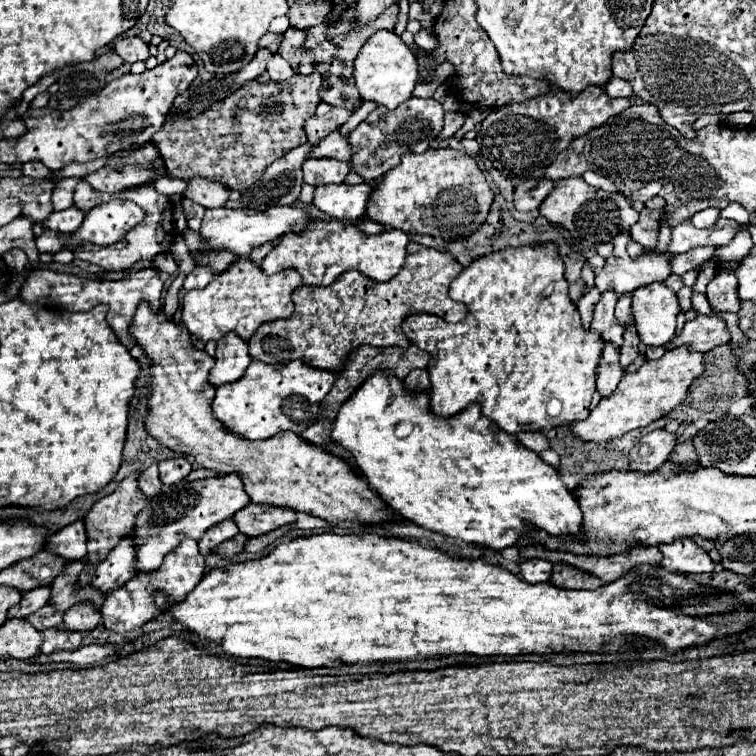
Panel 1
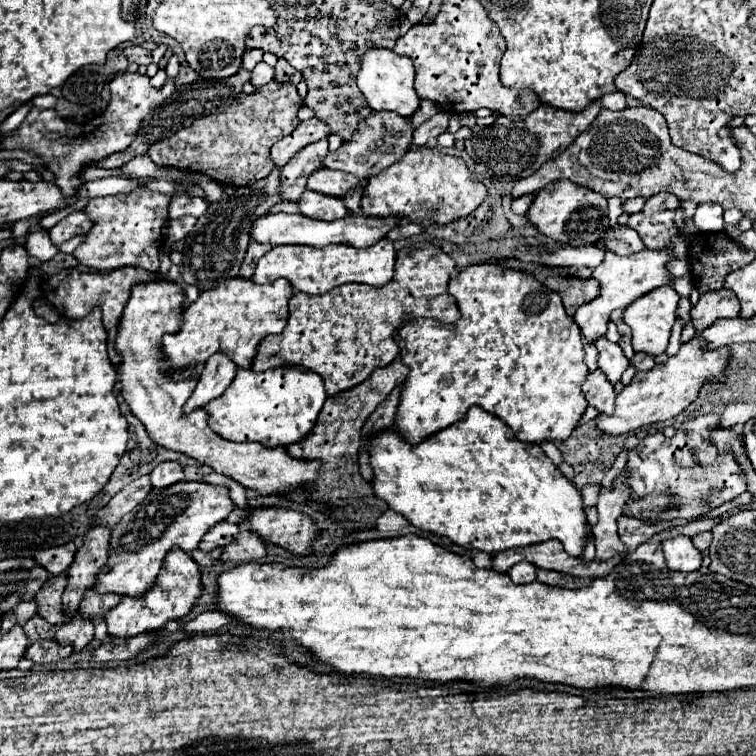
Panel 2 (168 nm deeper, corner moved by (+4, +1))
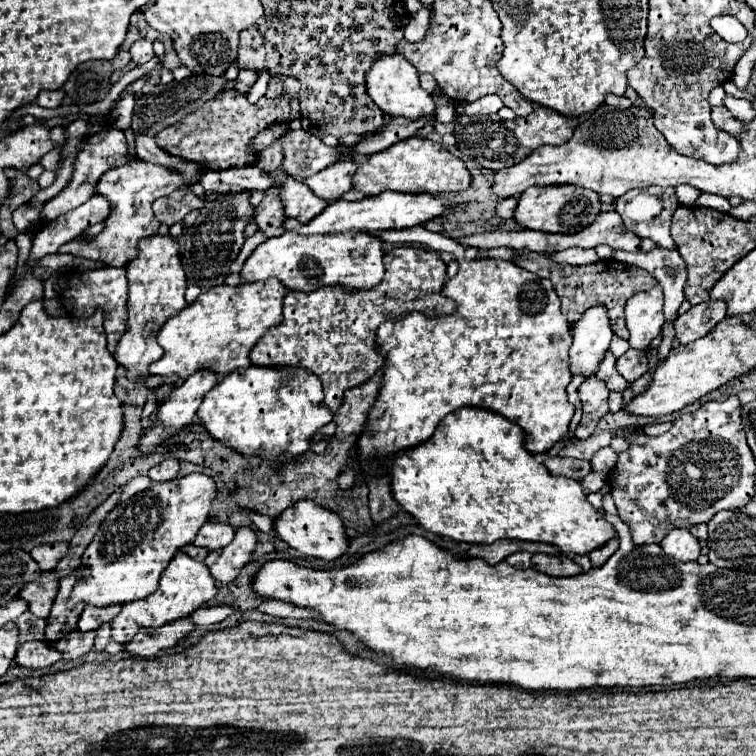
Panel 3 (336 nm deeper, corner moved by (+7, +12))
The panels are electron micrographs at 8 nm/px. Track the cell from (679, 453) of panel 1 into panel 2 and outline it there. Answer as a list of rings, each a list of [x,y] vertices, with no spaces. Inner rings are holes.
[[[703,415],[697,419],[685,421],[671,439],[667,439],[661,433],[647,435],[637,447],[629,451],[629,461],[627,469],[631,471],[629,477],[629,487],[631,487],[631,497],[625,505],[625,515],[647,519],[647,521],[657,521],[657,519],[673,519],[673,517],[683,517],[683,519],[693,519],[699,515],[705,515],[713,511],[715,507],[735,499],[739,493],[745,491],[745,479],[741,479],[741,469],[737,467],[733,455],[725,453],[719,455],[717,449],[709,441],[709,431],[717,427],[717,415]]]

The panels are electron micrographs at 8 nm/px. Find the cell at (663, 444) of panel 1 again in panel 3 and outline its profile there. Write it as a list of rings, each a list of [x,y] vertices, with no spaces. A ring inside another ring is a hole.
[[[612,538],[608,544],[604,544],[602,548],[598,548],[598,550],[594,550],[594,552],[590,552],[588,556],[590,556],[590,562],[592,562],[592,568],[598,568],[598,566],[602,566],[614,552],[616,552],[616,548],[618,548],[618,538]]]

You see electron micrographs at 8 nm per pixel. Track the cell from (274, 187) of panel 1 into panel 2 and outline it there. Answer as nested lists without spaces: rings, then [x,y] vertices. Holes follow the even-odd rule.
[[[273,167],[269,177],[259,179],[247,187],[235,187],[233,191],[225,191],[221,201],[209,203],[209,209],[203,217],[197,219],[197,225],[185,239],[183,249],[183,281],[207,291],[209,287],[217,287],[221,279],[237,277],[245,251],[249,247],[249,223],[257,219],[257,215],[265,215],[273,205],[281,203],[281,169]]]

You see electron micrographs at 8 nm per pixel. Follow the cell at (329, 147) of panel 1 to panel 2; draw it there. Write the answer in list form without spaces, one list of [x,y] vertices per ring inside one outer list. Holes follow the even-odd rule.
[[[327,139],[309,143],[303,147],[289,163],[281,169],[281,181],[283,181],[283,199],[287,201],[299,201],[299,197],[305,191],[305,179],[311,171],[321,169],[325,157],[327,157]]]

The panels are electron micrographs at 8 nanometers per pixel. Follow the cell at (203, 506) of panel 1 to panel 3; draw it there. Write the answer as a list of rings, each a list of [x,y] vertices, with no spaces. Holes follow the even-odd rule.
[[[188,474],[184,478],[154,484],[152,488],[118,504],[100,524],[94,540],[82,554],[86,574],[76,582],[68,608],[78,602],[86,606],[114,606],[142,600],[158,588],[160,574],[174,554],[190,544],[206,524],[216,486],[206,474]]]

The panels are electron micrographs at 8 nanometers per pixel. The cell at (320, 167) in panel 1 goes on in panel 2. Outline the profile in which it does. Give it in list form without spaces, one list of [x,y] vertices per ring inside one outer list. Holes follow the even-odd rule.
[[[325,167],[313,171],[307,179],[307,189],[319,191],[319,193],[325,193],[325,195],[333,195],[333,197],[343,197],[355,185],[359,185],[357,177],[353,177],[349,173],[325,169]]]

